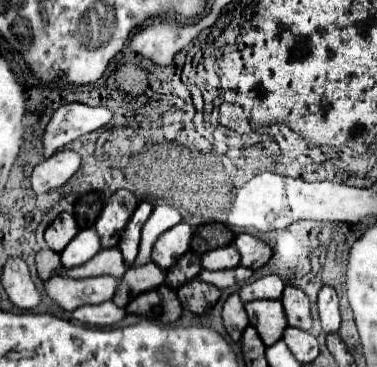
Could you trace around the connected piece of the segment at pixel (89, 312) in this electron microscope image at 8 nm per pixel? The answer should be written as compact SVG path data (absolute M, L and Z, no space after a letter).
M105 301L103 305L85 305L73 311L73 317L83 325L109 327L119 323L125 317L125 309L117 307L113 301Z

